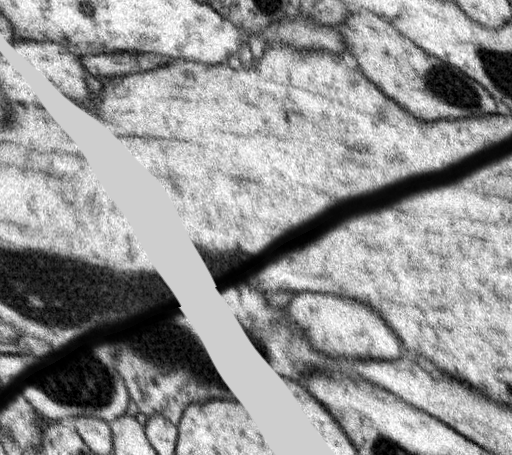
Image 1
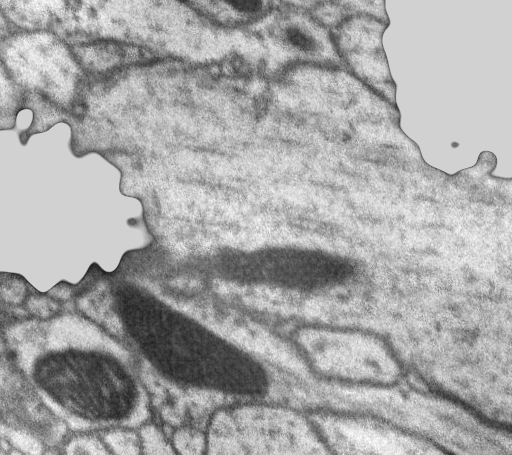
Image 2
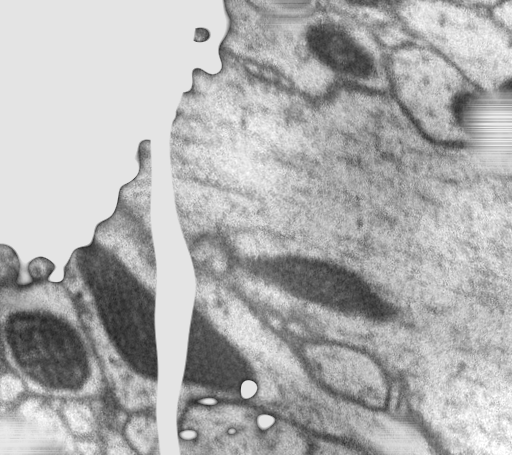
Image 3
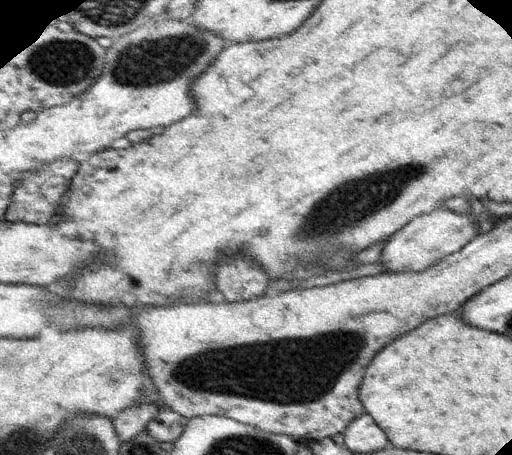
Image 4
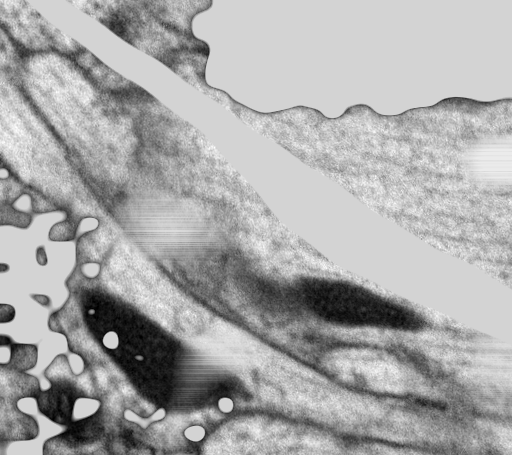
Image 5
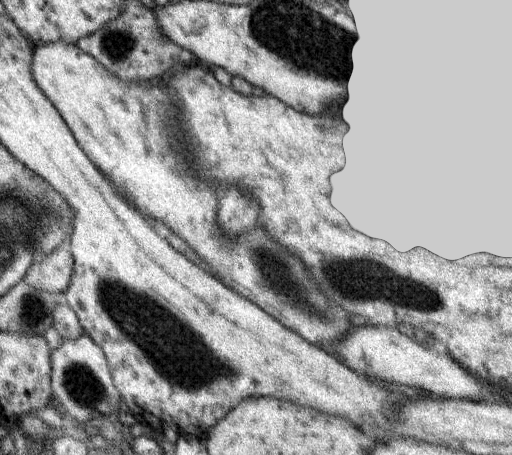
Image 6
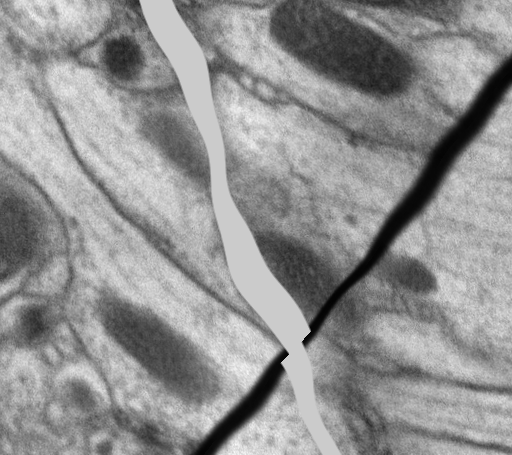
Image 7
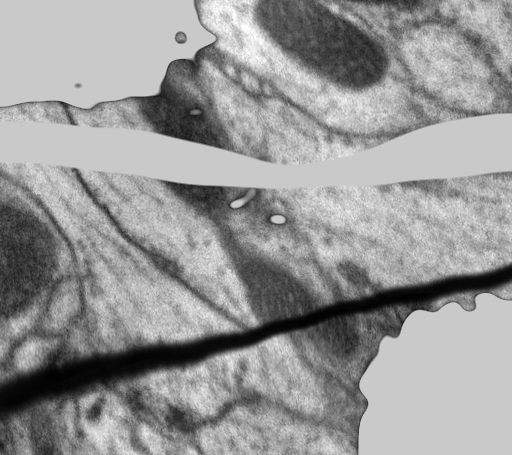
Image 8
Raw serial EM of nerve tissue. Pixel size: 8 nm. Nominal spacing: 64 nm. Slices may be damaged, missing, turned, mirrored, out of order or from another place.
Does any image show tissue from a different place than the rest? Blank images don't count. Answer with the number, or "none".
none

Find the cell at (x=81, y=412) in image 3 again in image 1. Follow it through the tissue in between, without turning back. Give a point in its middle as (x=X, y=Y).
(x=96, y=432)

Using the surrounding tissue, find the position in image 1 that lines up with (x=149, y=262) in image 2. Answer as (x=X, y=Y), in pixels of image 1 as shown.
(x=144, y=299)

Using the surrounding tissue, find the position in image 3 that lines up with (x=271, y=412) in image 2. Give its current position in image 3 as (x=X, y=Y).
(x=251, y=413)

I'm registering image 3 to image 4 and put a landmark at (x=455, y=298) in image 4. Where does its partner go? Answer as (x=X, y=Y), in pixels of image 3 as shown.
(x=331, y=433)

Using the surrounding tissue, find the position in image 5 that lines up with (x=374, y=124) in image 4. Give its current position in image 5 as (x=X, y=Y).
(x=427, y=212)

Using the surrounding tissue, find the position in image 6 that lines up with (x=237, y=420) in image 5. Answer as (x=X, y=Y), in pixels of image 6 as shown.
(x=245, y=407)

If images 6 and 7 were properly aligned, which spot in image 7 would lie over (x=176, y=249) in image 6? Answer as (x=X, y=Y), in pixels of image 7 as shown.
(x=173, y=261)

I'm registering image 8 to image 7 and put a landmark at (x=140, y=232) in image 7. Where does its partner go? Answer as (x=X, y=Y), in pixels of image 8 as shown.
(x=146, y=255)

